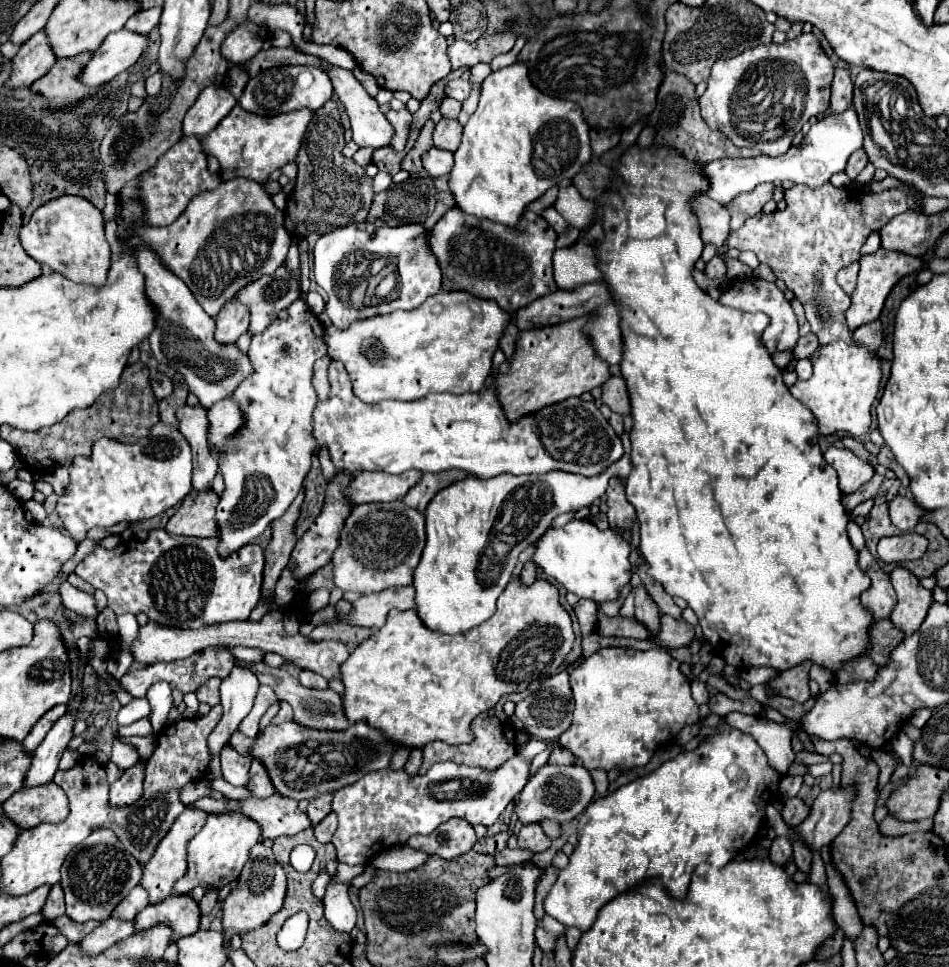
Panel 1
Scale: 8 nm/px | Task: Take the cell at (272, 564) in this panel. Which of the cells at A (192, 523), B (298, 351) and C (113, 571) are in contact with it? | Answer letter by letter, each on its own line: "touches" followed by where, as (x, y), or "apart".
A: apart
B: touches (288, 507)
C: touches (262, 576)

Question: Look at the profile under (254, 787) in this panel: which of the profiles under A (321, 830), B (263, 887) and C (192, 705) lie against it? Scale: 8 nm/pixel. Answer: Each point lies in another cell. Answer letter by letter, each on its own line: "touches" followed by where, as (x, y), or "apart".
A: apart
B: apart
C: apart

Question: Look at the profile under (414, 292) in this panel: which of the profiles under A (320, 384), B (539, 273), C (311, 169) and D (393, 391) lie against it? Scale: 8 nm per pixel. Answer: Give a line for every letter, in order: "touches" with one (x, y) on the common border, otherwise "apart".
A: apart
B: touches (438, 265)
C: touches (338, 227)
D: touches (385, 314)

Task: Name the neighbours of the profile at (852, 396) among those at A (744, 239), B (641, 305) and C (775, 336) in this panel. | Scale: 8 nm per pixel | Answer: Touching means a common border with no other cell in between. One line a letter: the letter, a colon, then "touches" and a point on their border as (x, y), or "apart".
A: touches (836, 340)
B: touches (808, 409)
C: apart

